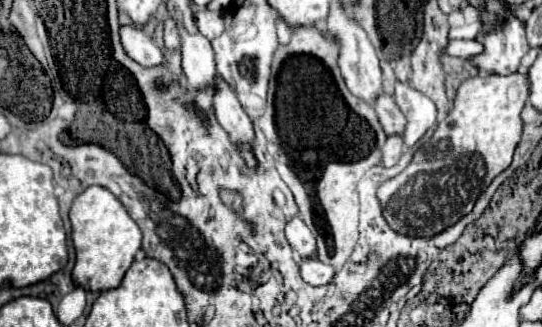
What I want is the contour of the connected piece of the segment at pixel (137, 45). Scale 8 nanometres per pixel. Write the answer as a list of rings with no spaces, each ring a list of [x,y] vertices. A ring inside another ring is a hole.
[[[122,27],[120,29],[122,47],[128,57],[144,67],[160,67],[166,63],[164,53],[156,47],[156,43],[136,27]]]

